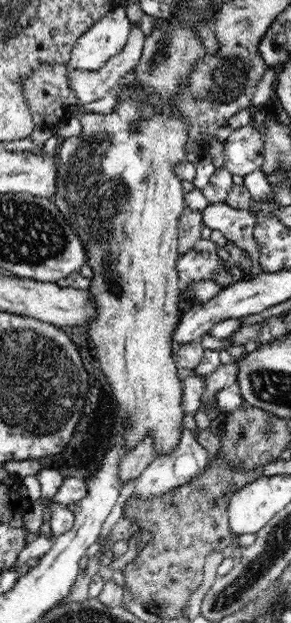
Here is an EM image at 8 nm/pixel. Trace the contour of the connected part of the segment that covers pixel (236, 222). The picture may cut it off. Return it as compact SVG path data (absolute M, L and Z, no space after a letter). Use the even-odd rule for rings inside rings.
M216 203L208 205L203 210L204 226L209 226L211 230L220 230L231 247L238 247L241 250L248 251L250 260L252 261L251 274L248 278L254 278L258 273L263 273L263 269L259 263L259 248L254 240L254 226L256 226L256 213L254 211L248 211L248 209L236 209L232 208L226 203Z

